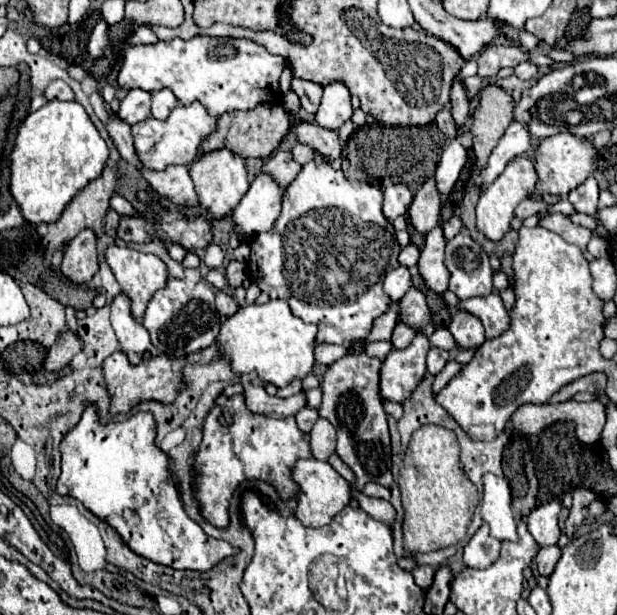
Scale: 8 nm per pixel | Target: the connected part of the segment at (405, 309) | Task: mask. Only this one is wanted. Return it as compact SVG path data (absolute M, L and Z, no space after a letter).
M411 287L401 299L401 323L413 329L423 329L429 321L431 321L431 311L427 307L425 295L419 289Z

